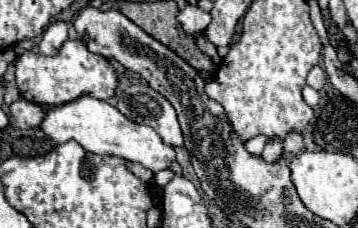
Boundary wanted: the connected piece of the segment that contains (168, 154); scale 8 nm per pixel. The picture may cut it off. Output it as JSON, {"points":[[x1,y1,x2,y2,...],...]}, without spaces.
{"points":[[83,95,71,103,47,109,43,115,43,121,39,123,39,129,55,143,65,143,69,139,75,139,89,153,123,157,127,161,141,163,153,173,167,169,169,163,175,159,175,149,165,145,161,137,155,133,155,129,129,121,125,115,117,111,115,105,89,97,89,95]]}

